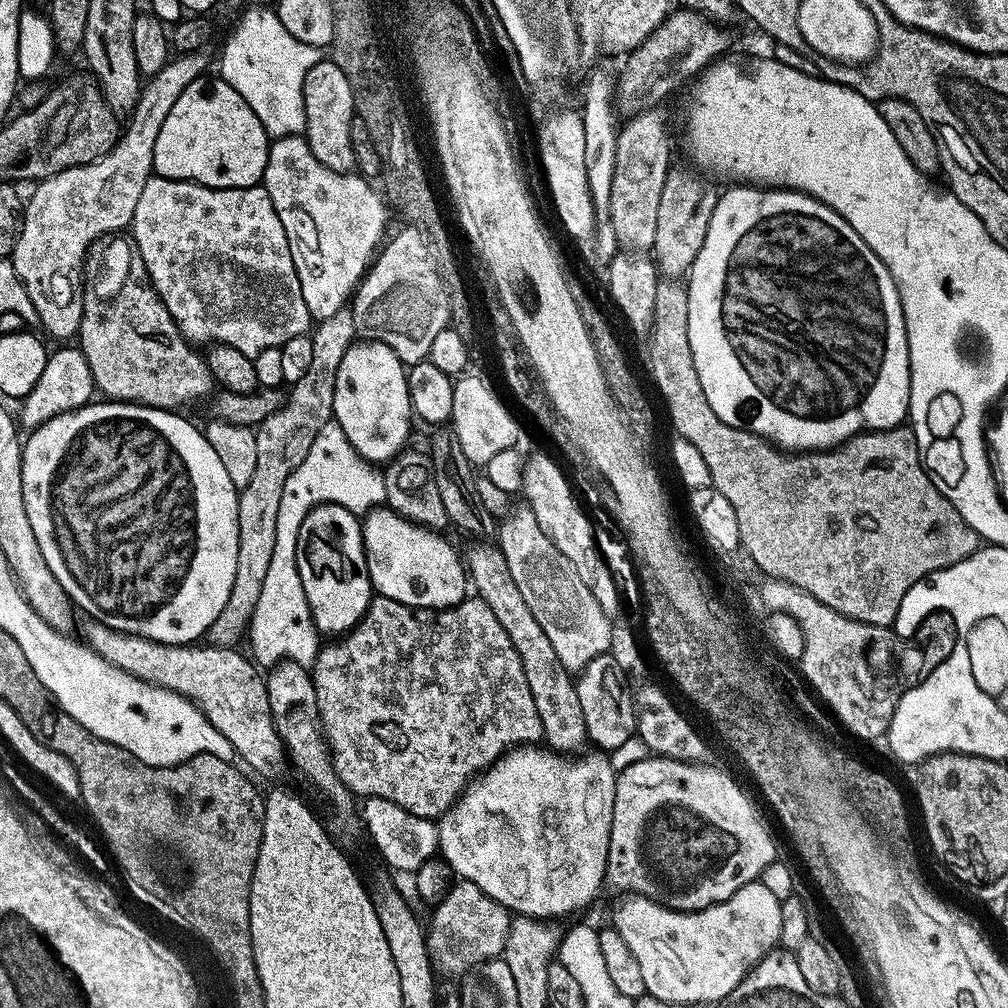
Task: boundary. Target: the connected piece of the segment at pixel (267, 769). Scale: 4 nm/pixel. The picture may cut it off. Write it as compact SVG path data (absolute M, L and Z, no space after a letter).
M92 622L89 625L86 643L92 651L142 682L185 696L230 742L233 753L241 756L258 775L280 776L289 771L288 753L270 714L265 677L245 653L244 657L235 647L215 648L207 642L159 644L104 624Z

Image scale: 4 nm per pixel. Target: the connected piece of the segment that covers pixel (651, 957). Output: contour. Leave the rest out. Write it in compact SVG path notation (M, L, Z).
M753 882L742 886L730 898L712 906L706 906L697 912L677 912L657 904L645 896L624 894L612 908L611 927L622 934L622 942L630 946L638 966L642 969L644 991L663 1002L700 1003L708 1000L719 1002L742 982L746 975L766 953L773 951L780 944L782 930L782 910L780 900L766 890L766 886Z

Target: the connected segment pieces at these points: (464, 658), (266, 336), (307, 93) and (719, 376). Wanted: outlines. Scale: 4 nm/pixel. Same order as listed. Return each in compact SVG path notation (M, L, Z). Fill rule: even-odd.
M373 595L369 602L364 616L348 632L341 635L339 638L333 639L333 644L325 643L320 649L320 653L316 655L316 661L312 663L310 675L314 682L314 690L318 694L318 714L320 721L324 727L324 739L328 742L328 750L332 754L332 765L338 774L341 782L347 786L348 791L356 798L367 798L370 796L378 796L386 798L390 802L394 802L398 806L402 806L402 810L406 810L410 814L414 814L418 818L426 818L427 820L435 821L437 818L449 812L453 802L463 794L465 788L472 783L474 777L482 772L485 772L499 756L517 746L532 746L537 742L543 741L544 731L542 730L542 718L538 718L538 709L534 706L534 697L530 695L530 686L526 682L526 674L522 671L522 660L518 656L518 651L514 650L514 645L510 642L510 637L503 630L501 623L497 618L494 618L494 613L487 606L486 602L479 598L465 598L459 604L453 604L451 608L411 608L402 602L394 602L394 598L386 598L385 596Z
M151 175L146 186L142 186L142 195L138 198L138 206L134 206L134 218L130 225L130 239L142 254L142 262L148 271L154 290L162 298L166 310L180 327L180 333L189 342L208 340L218 344L229 344L234 350L242 350L242 354L255 357L262 350L280 348L290 338L305 335L313 327L314 321L310 310L306 310L306 302L302 298L302 286L298 282L298 274L294 270L294 258L290 258L290 242L286 242L286 230L282 230L282 222L278 222L278 214L274 210L274 202L263 186L255 188L211 188L205 184L195 184L192 180L171 180L165 176Z
M321 58L310 70L304 79L304 131L314 158L322 162L335 172L352 172L356 167L354 150L350 130L356 116L354 94L350 82L346 82L346 74L338 70L338 66L330 58Z
M732 186L729 192L720 192L720 200L714 206L714 214L710 218L710 226L706 230L706 242L702 242L702 250L698 250L698 258L694 258L690 271L686 276L686 287L688 290L688 337L690 338L690 354L694 354L694 370L698 370L698 382L702 382L702 394L706 394L706 402L710 402L710 410L735 428L744 428L748 432L753 432L763 436L765 440L772 441L773 444L794 452L807 452L809 450L823 450L834 448L837 444L844 443L852 436L858 436L861 432L869 430L879 430L881 428L895 428L905 423L908 415L908 399L910 398L910 354L908 353L908 343L906 342L906 322L902 314L902 302L898 294L898 286L886 270L882 258L858 238L854 226L846 222L830 206L826 206L813 196L807 196L805 192L789 190L783 186Z

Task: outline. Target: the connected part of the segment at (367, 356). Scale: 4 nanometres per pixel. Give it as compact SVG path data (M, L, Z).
M363 340L354 342L342 354L342 366L338 366L338 378L334 382L334 422L342 426L346 438L350 438L350 446L363 460L372 466L383 466L388 461L405 451L408 431L412 428L414 413L411 396L408 393L408 373L406 365L395 356L390 346L381 341Z

